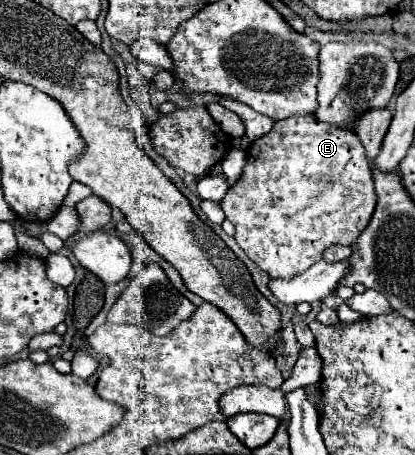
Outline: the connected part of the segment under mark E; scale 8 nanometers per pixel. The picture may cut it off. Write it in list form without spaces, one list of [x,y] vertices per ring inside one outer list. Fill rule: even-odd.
[[[295,115],[295,117],[287,117],[283,121],[277,121],[273,131],[265,137],[261,137],[259,141],[255,141],[249,151],[247,151],[247,165],[245,165],[245,171],[243,171],[243,177],[241,181],[231,187],[225,197],[219,201],[225,217],[235,225],[237,233],[235,233],[235,241],[239,243],[239,247],[247,253],[247,257],[257,265],[261,267],[269,277],[287,277],[287,275],[297,275],[299,271],[305,271],[307,267],[311,267],[313,263],[321,261],[321,255],[323,251],[329,247],[329,245],[351,245],[355,243],[355,239],[361,235],[361,231],[367,227],[367,223],[371,221],[371,215],[375,211],[375,203],[377,203],[377,195],[375,195],[375,189],[373,189],[373,173],[367,165],[367,159],[365,159],[365,151],[363,151],[363,145],[357,137],[355,131],[343,131],[339,127],[331,127],[327,123],[319,123],[317,119],[305,115]]]

